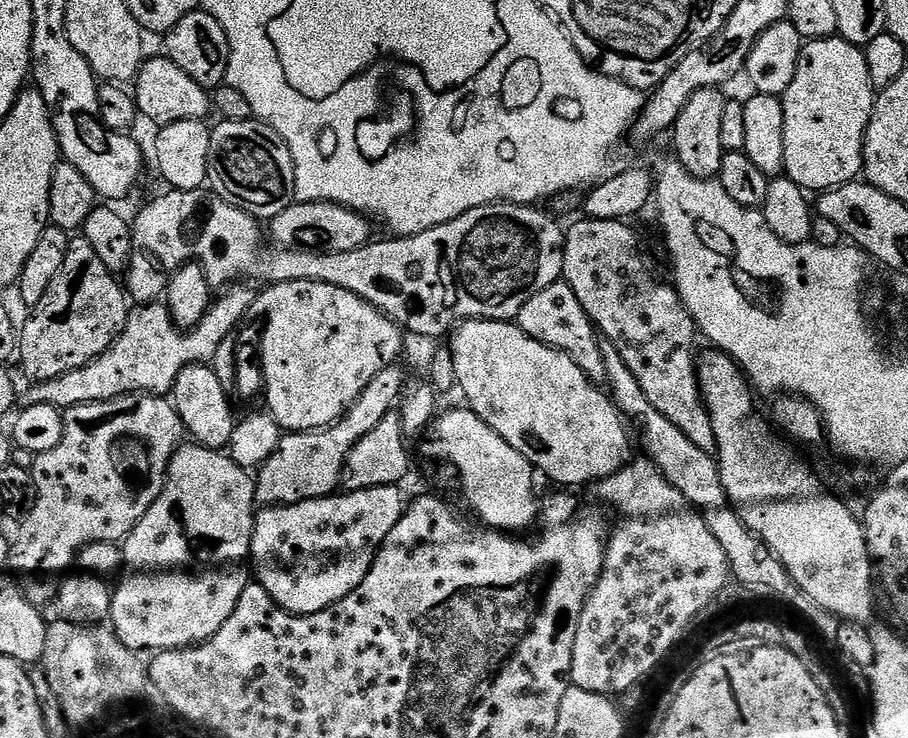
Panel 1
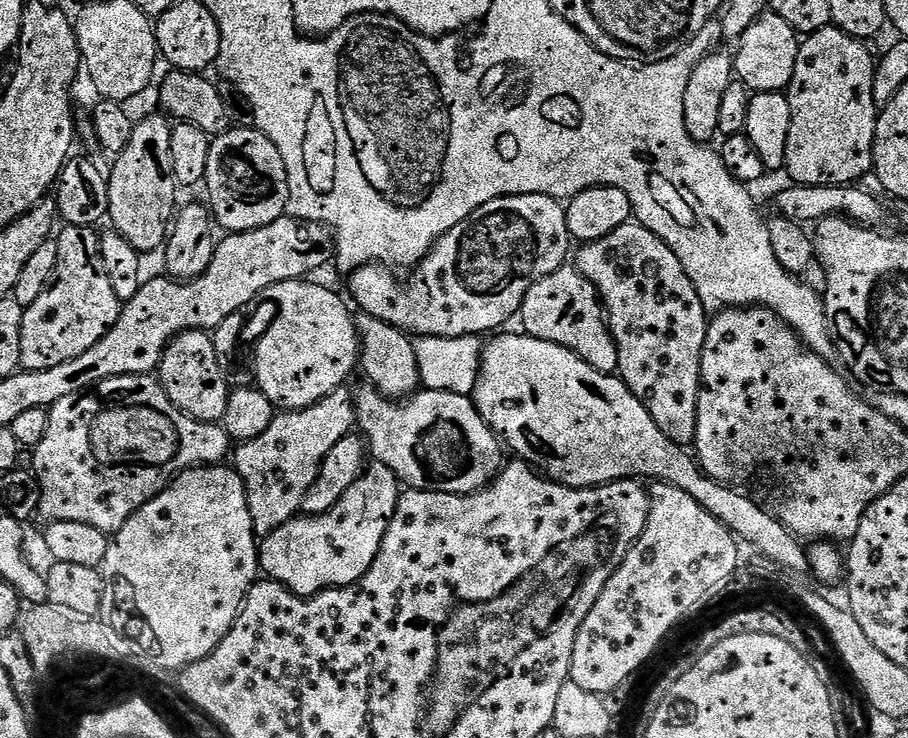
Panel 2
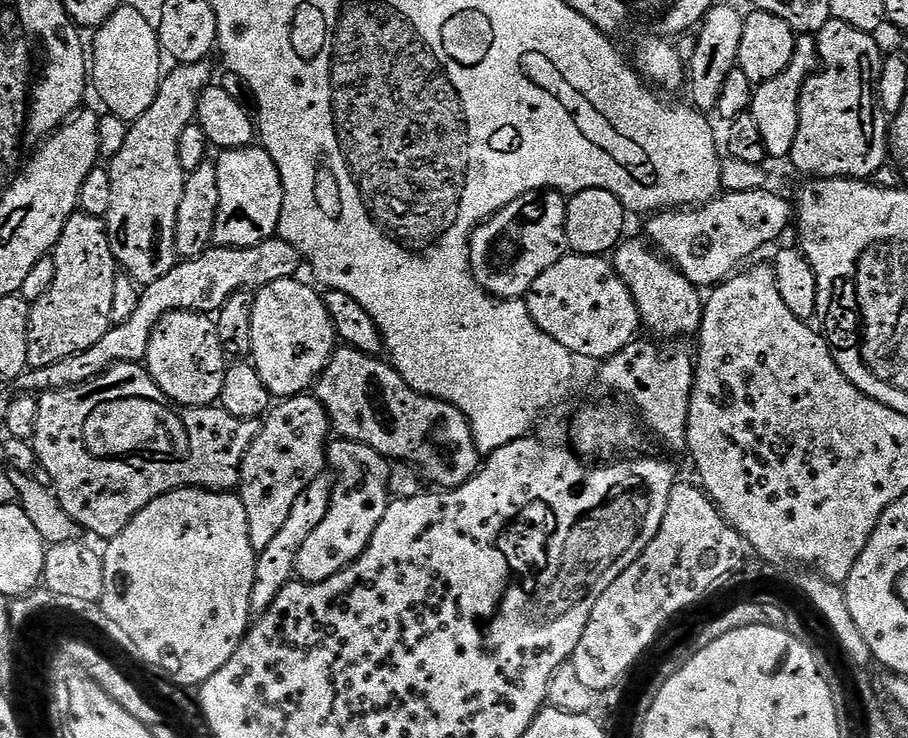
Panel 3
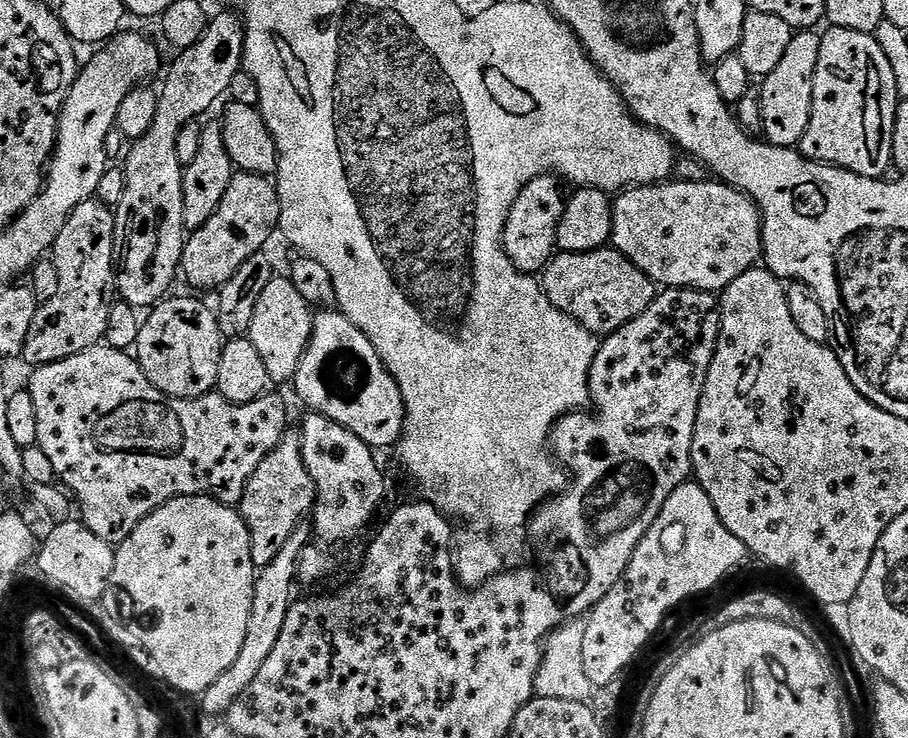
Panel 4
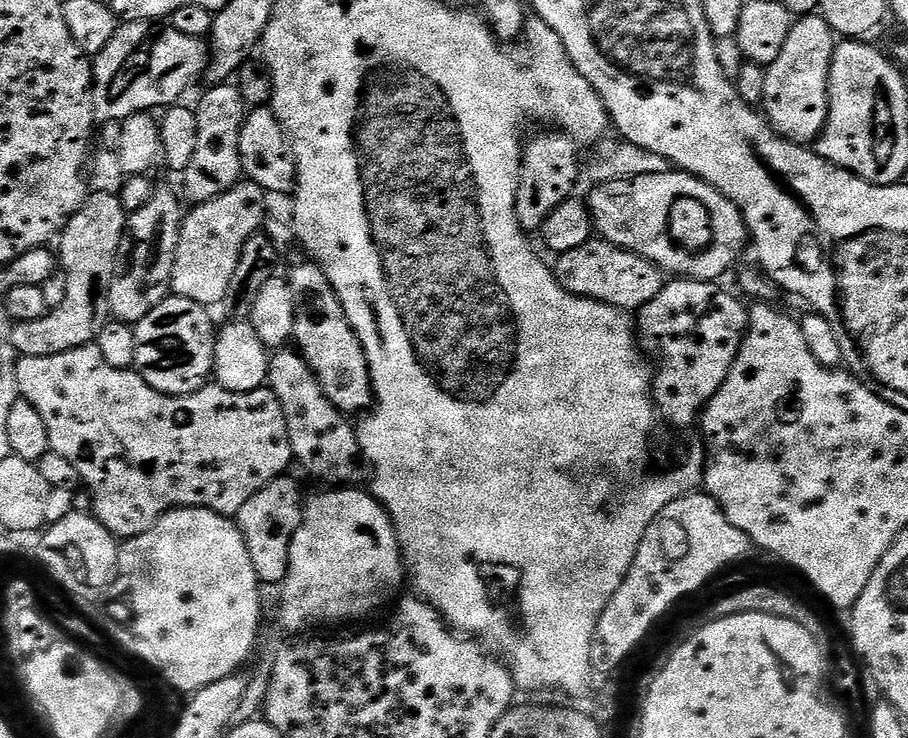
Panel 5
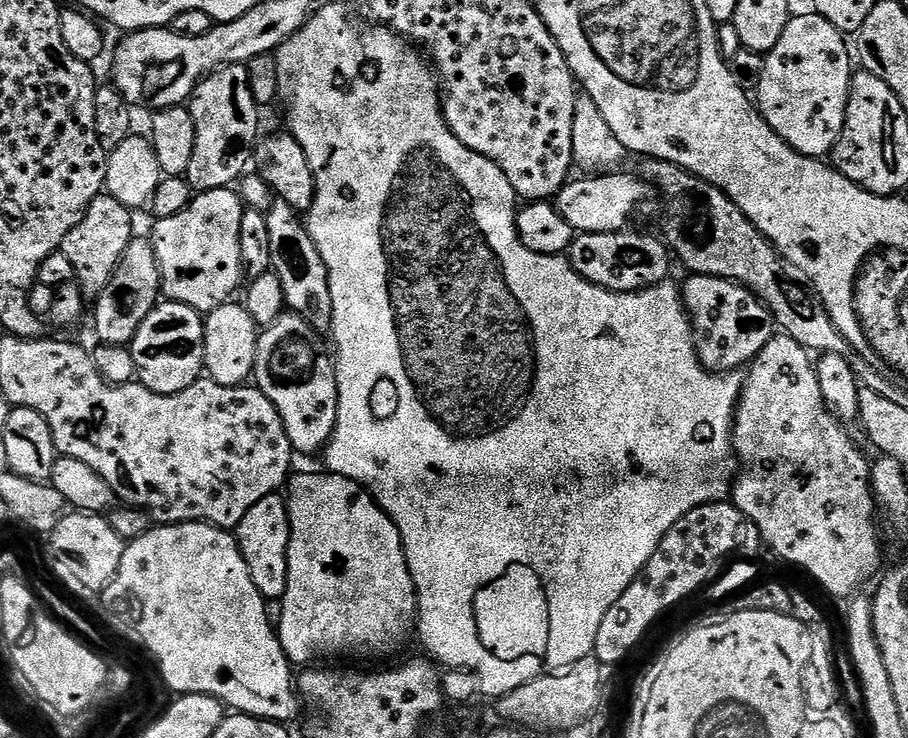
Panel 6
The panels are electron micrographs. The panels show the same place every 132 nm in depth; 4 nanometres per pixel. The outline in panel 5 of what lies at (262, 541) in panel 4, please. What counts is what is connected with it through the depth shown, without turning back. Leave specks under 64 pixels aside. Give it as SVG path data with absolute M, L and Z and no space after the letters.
M292 474L274 478L242 510L234 517L234 523L239 528L246 542L246 550L250 554L250 562L254 562L254 574L260 579L261 585L283 585L290 570L290 546L294 542L294 534L298 534L298 526L304 520L304 502L306 492L300 489L298 481Z

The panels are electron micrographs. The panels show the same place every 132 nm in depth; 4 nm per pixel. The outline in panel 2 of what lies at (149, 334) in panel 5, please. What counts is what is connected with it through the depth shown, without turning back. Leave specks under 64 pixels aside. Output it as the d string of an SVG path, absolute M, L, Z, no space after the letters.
M181 332L175 336L164 351L158 369L160 385L166 390L170 402L203 424L223 421L228 414L230 387L224 376L227 376L226 370L220 365L216 341L206 332Z

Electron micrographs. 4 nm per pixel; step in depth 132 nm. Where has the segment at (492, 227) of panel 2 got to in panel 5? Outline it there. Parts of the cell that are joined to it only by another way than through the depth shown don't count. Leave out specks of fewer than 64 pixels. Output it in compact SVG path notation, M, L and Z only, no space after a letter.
M540 130L532 141L525 143L522 148L522 159L518 164L518 183L516 185L516 213L518 214L518 222L525 233L539 233L544 227L544 220L550 218L550 214L554 210L558 210L558 206L562 206L562 202L573 199L576 188L576 179L582 176L582 160L576 157L578 146L573 143L571 135L565 134L559 130Z

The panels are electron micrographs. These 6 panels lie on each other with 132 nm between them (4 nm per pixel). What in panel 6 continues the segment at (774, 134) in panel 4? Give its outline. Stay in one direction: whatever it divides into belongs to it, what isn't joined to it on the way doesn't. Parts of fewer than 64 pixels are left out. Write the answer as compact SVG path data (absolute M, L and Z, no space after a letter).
M800 14L793 15L789 20L786 30L782 30L782 38L778 38L778 46L774 46L774 50L770 50L764 56L764 69L762 70L762 82L756 88L754 93L755 103L760 109L760 115L766 118L766 122L776 131L783 140L788 143L791 148L798 150L804 156L815 156L817 158L824 158L831 153L832 149L836 147L838 138L844 129L846 122L846 108L848 106L848 99L850 98L850 90L852 89L852 77L854 75L854 67L852 68L852 60L854 64L854 56L848 53L848 44L845 33L840 32L834 26L830 26L830 22L826 22L826 18L815 14L809 16L800 16Z

